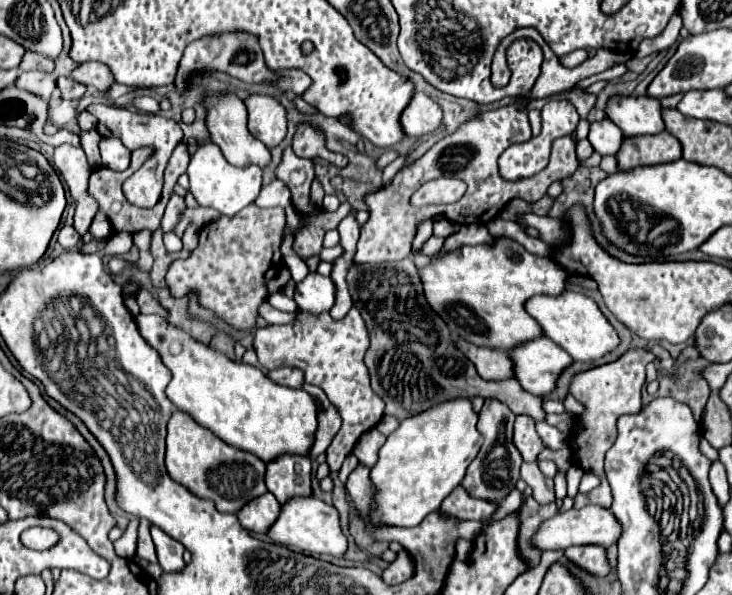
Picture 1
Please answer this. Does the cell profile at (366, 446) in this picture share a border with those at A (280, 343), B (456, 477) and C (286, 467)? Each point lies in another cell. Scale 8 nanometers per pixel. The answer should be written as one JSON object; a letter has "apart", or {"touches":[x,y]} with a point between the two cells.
{"A":{"touches":[361,436]},"B":{"touches":[378,452]},"C":"apart"}

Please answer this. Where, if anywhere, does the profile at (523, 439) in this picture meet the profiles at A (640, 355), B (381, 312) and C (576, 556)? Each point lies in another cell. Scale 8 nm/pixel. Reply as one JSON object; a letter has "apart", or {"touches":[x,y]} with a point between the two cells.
{"A":"apart","B":{"touches":[527,416]},"C":"apart"}

